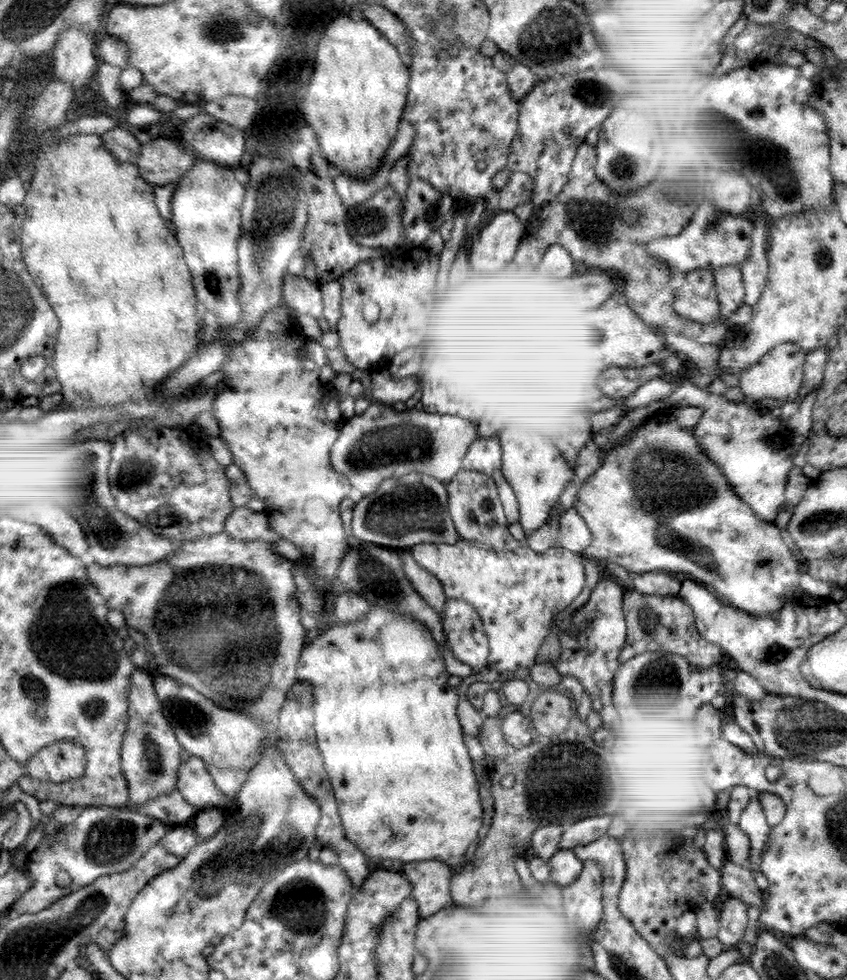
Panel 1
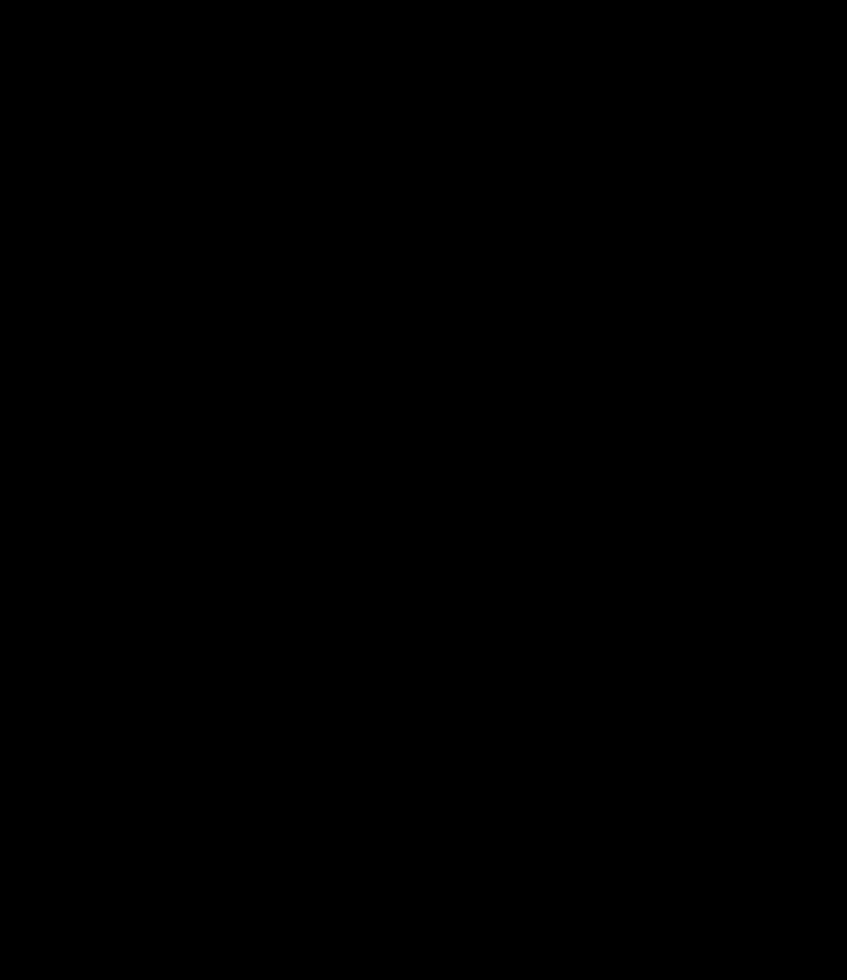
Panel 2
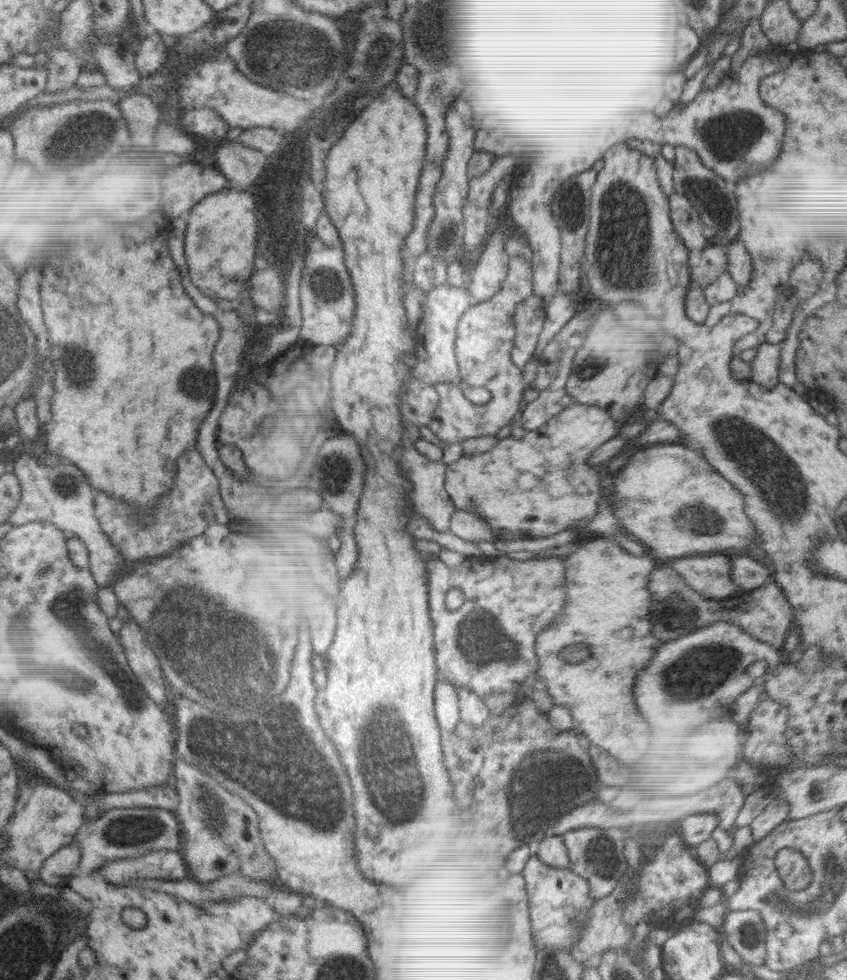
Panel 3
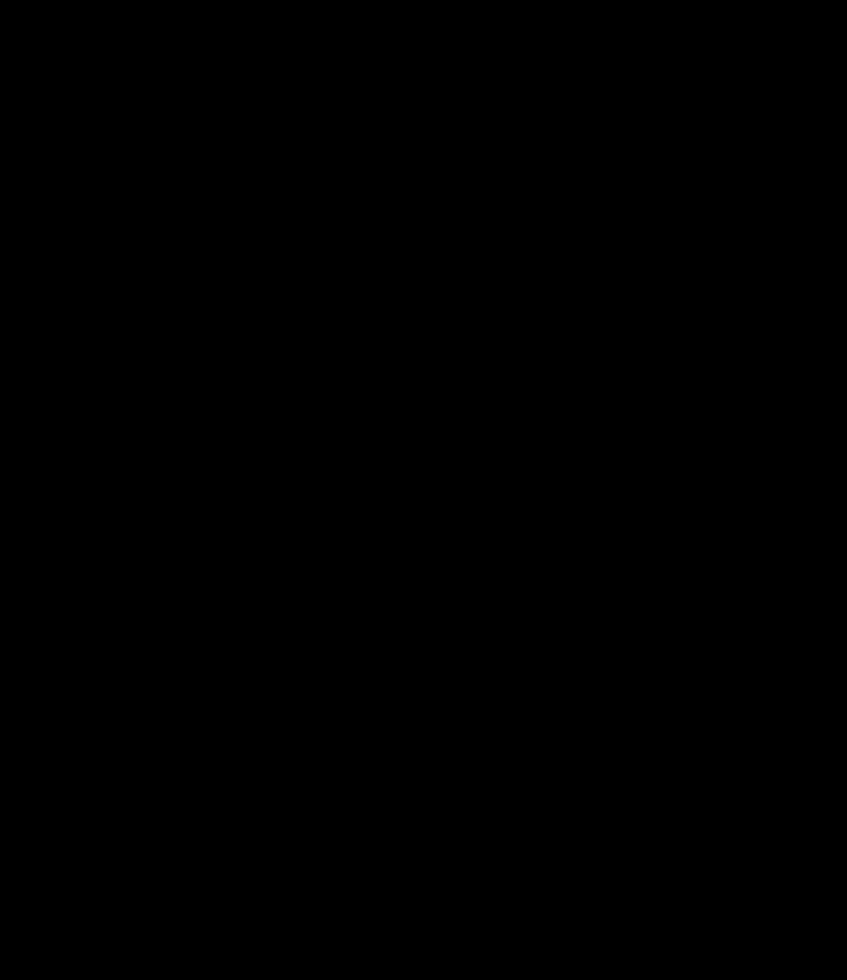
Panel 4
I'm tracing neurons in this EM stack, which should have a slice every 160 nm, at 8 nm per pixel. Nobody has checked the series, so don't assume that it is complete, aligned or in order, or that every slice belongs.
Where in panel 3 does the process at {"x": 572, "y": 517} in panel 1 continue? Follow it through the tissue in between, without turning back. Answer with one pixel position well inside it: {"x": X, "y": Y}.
{"x": 594, "y": 646}

